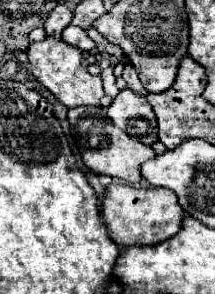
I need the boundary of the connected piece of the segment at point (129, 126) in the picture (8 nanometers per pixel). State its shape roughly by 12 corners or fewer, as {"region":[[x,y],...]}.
{"region":[[124,89],[108,107],[116,127],[140,143],[158,141],[146,97]]}

